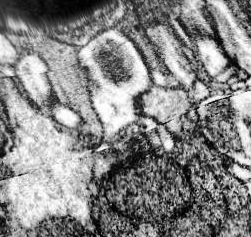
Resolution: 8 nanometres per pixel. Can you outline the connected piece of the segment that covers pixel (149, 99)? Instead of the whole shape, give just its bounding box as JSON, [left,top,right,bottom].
[139,87,192,125]

